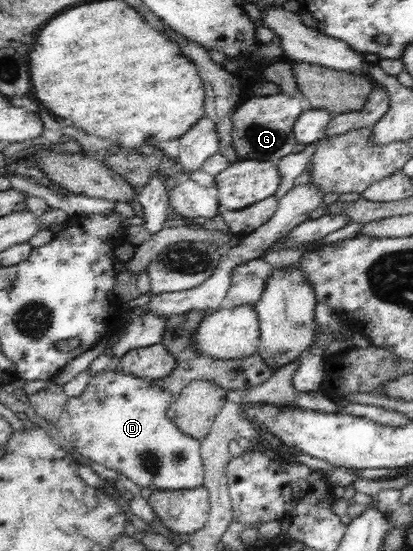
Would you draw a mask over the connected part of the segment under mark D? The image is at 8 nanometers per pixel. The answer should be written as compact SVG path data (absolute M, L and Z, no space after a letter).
M101 370L89 378L85 390L79 396L68 398L57 427L85 461L93 460L116 470L139 485L139 488L150 488L152 491L199 488L204 484L200 441L184 436L173 419L167 417L166 411L173 408L175 396L151 382L116 370Z

